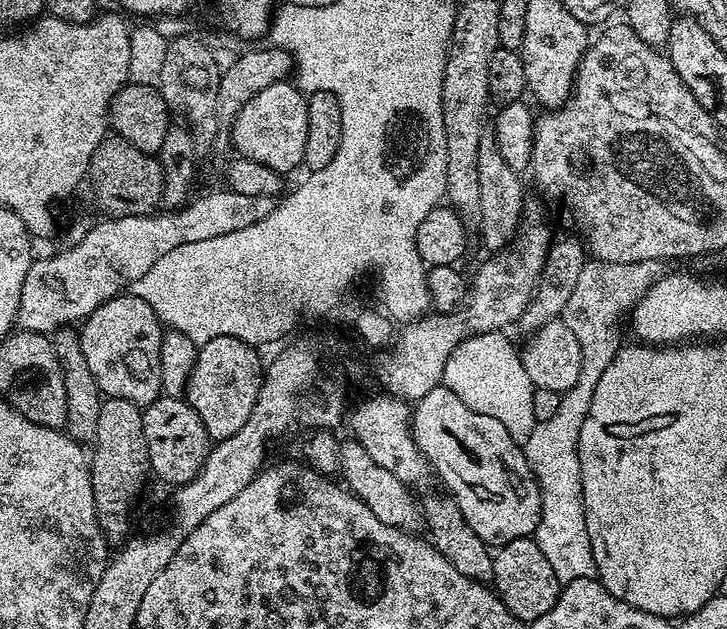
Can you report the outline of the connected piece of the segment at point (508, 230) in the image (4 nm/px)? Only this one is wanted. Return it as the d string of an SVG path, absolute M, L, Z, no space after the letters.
M485 130L482 134L482 143L478 145L478 206L480 214L480 236L484 244L489 248L489 253L497 253L501 249L507 249L513 243L520 226L520 219L524 212L526 192L520 185L521 173L510 170L506 158L498 151L496 145L496 133Z

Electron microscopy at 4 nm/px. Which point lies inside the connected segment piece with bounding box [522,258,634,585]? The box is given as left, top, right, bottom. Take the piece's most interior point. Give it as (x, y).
(551, 451)

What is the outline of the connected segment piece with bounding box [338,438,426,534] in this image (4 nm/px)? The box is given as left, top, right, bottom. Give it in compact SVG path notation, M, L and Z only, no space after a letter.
M348 438L348 441L340 444L338 472L339 475L344 475L342 480L348 491L355 494L362 502L366 502L366 506L370 506L370 510L385 524L413 534L421 533L425 529L423 507L412 496L413 491L409 485L394 477L390 470L383 469L374 458L370 458L370 454L362 450L362 446L355 438Z

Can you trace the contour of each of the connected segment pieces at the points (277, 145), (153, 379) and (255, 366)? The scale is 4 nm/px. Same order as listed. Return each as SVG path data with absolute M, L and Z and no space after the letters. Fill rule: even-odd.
M295 83L266 86L262 94L250 98L231 124L232 140L243 159L260 162L281 174L288 174L291 168L299 169L303 165L308 133L308 96Z
M131 294L113 296L102 306L95 308L87 320L79 325L78 331L82 354L86 354L90 374L94 374L94 382L98 382L105 397L126 398L126 402L147 406L162 395L162 338L165 329L150 302Z
M233 336L214 338L199 345L194 370L188 379L186 399L198 418L202 418L209 441L225 440L230 438L230 434L238 434L250 418L250 410L254 410L254 402L258 402L266 371L256 352L259 351L253 345Z

